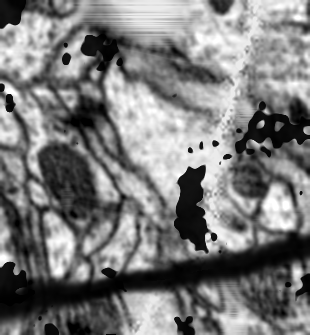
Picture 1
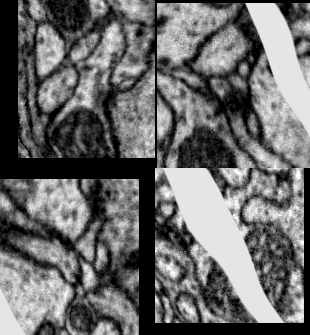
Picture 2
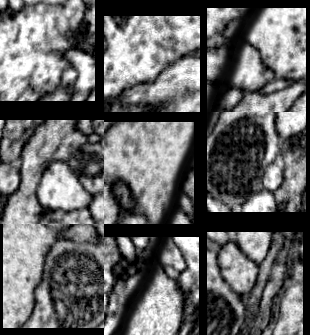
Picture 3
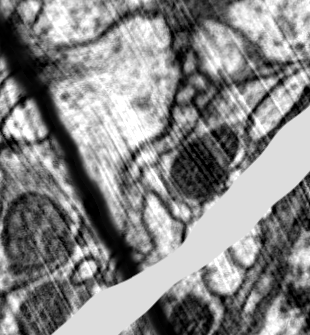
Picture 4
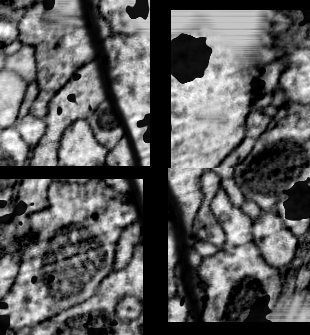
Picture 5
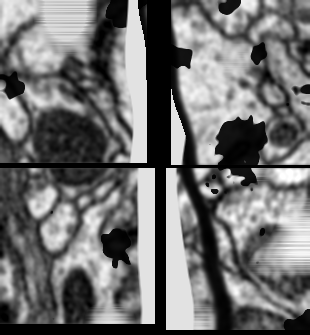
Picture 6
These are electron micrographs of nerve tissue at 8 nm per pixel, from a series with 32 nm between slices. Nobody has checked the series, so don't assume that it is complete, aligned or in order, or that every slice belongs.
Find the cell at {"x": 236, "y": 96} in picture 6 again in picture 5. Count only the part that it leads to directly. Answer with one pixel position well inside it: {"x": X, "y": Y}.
{"x": 192, "y": 99}

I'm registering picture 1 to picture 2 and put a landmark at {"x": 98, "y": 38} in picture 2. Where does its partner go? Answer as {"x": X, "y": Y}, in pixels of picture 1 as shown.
{"x": 112, "y": 227}

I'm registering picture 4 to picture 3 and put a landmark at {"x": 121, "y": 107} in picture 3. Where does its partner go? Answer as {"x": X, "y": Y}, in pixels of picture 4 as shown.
{"x": 54, "y": 68}

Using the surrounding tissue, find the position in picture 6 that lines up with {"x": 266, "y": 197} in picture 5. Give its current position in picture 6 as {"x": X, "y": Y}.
{"x": 74, "y": 186}

